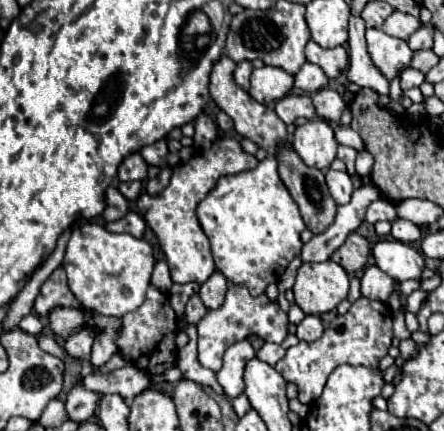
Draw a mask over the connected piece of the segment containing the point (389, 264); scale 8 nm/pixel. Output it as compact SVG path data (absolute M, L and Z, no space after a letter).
M398 240L378 242L372 248L372 254L376 258L376 266L396 282L404 282L410 278L420 280L422 270L426 268L422 254Z

